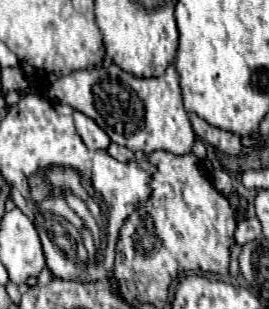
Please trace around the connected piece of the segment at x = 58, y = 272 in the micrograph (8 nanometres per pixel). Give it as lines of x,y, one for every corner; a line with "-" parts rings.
36,222
36,230
38,230
38,236
42,240
42,250
44,250
44,258
46,258
46,268
52,272
54,278
64,278
64,280
72,280
72,278
78,278
80,274
84,274
84,268
80,268
78,264
70,262
64,252
60,248
56,248
44,228
42,222

